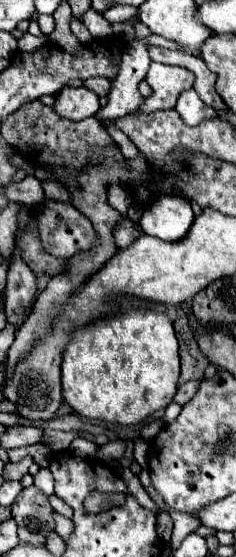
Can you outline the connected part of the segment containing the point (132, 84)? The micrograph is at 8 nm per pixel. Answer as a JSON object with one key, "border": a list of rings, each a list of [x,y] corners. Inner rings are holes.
{"border":[[[156,34],[148,36],[146,44],[138,40],[130,41],[122,54],[118,76],[112,80],[112,92],[108,94],[108,104],[94,114],[96,120],[126,116],[140,108],[138,104],[142,104],[145,98],[140,94],[138,85],[145,79],[151,63],[147,52],[148,44],[156,44],[162,48],[174,48],[174,50],[192,54],[188,48],[180,44],[176,46],[176,42],[170,42]]]}

